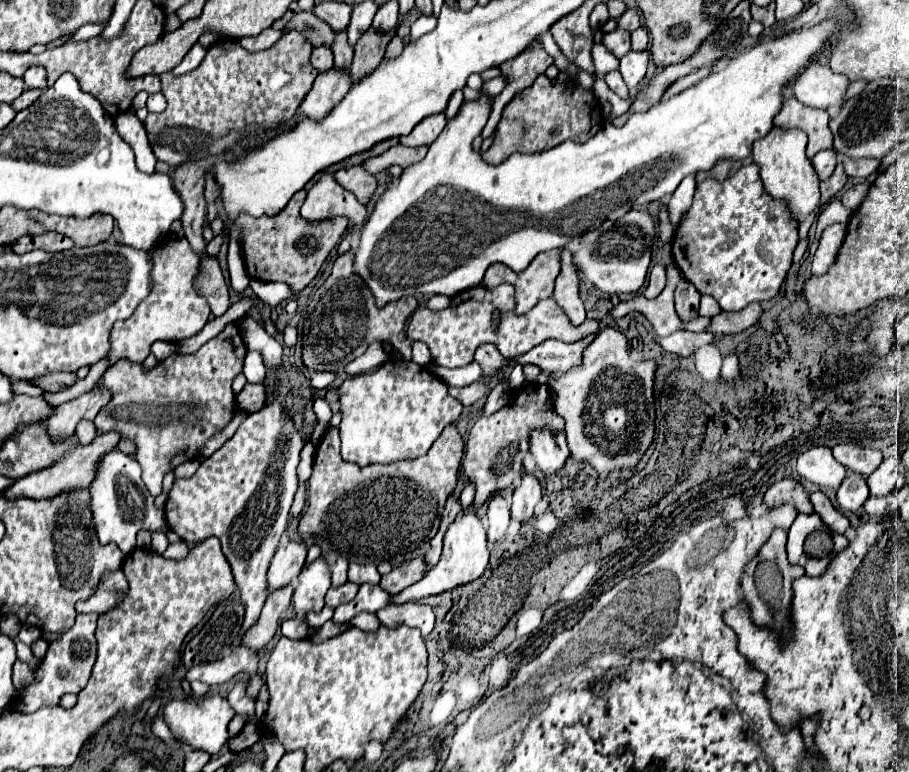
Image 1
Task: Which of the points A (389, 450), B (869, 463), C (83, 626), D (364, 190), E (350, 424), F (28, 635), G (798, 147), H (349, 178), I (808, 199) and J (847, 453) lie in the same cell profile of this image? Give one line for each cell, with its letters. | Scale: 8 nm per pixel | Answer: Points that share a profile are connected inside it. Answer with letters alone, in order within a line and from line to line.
A E
B J
C
D H
F
G I

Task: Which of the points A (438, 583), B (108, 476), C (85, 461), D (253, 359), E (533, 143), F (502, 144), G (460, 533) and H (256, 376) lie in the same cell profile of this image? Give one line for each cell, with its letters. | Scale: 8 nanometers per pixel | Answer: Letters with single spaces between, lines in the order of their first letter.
A G
B
C
D H
E F

